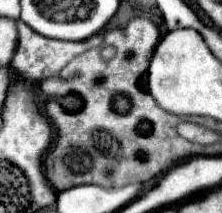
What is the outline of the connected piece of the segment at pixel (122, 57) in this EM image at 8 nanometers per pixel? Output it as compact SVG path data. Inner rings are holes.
M133 18L123 30L119 28L109 30L105 34L101 48L87 50L85 54L73 58L59 72L59 76L51 76L41 82L41 90L47 96L45 114L57 128L57 142L53 150L49 150L49 154L45 156L45 178L57 192L81 184L117 188L131 182L149 182L177 164L177 150L181 150L181 136L177 134L177 124L185 120L173 114L165 114L157 106L157 102L153 102L151 94L143 92L141 88L121 88L139 86L139 80L147 72L149 60L157 44L159 44L157 26L147 18ZM105 46L115 48L115 56L109 62L103 60L101 56L101 50Z

